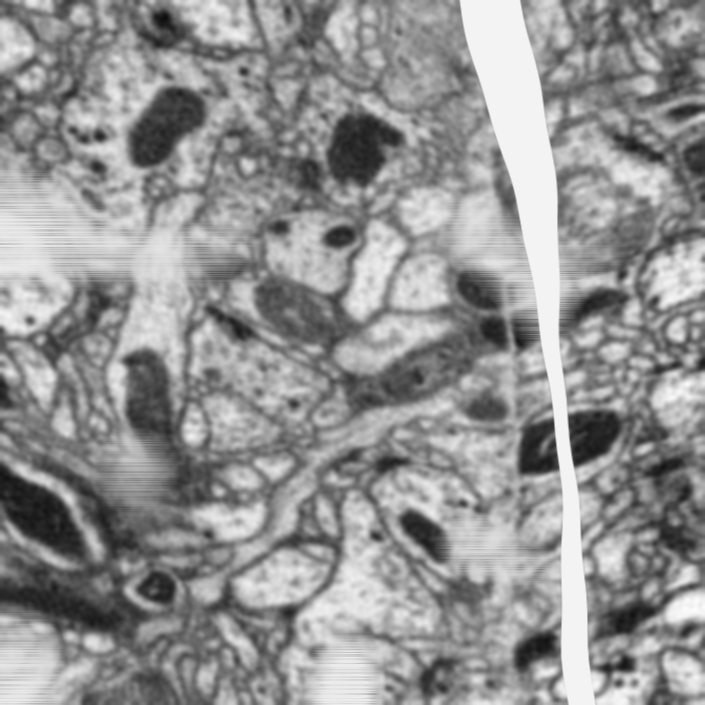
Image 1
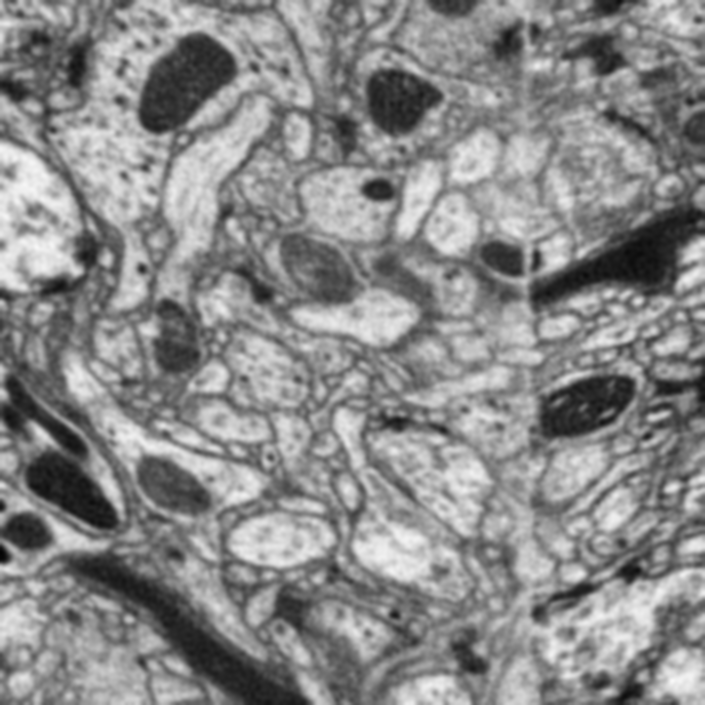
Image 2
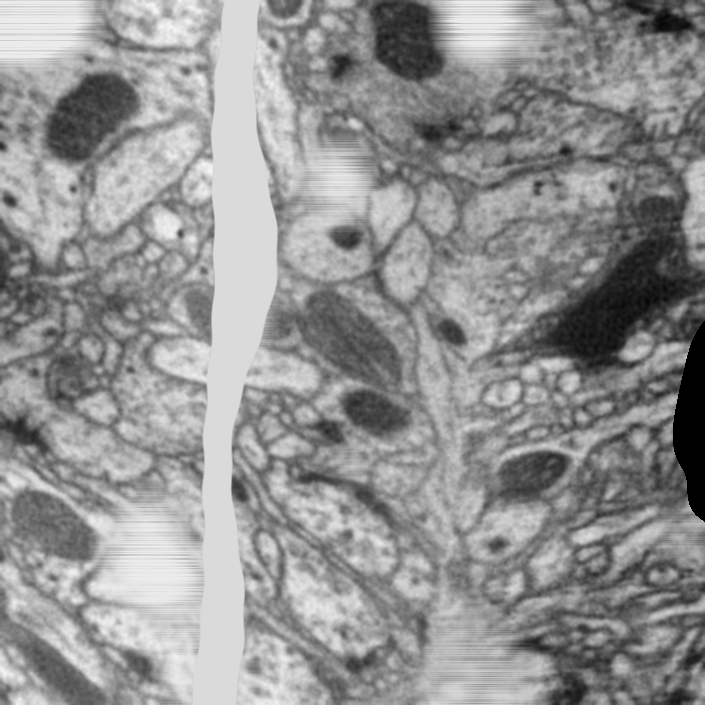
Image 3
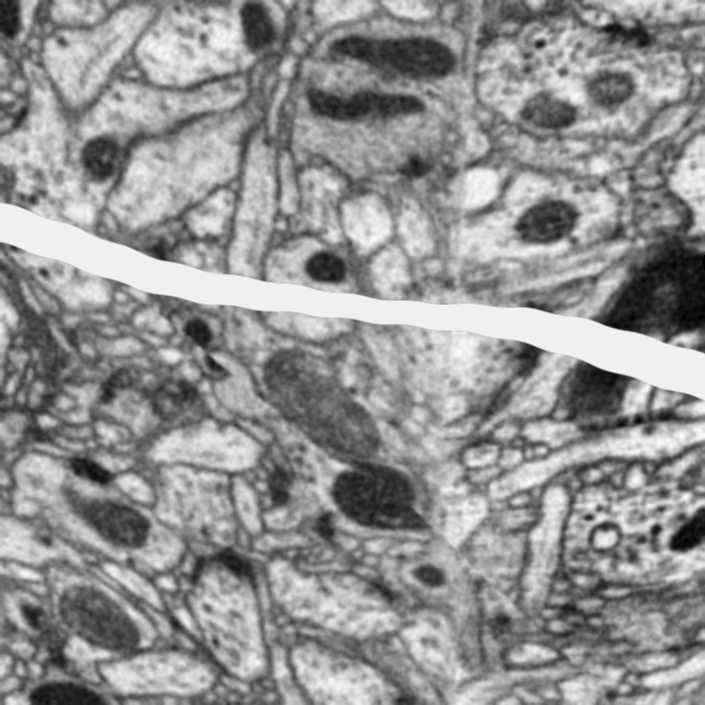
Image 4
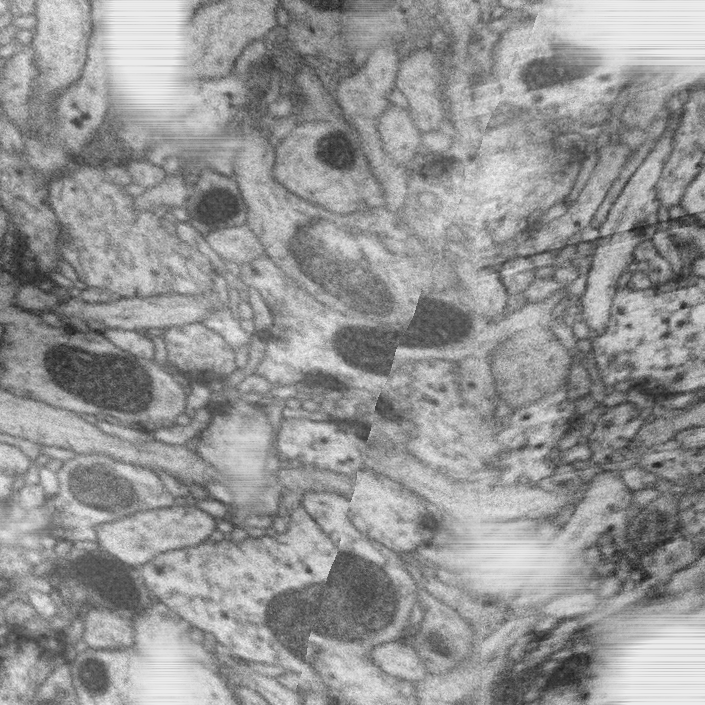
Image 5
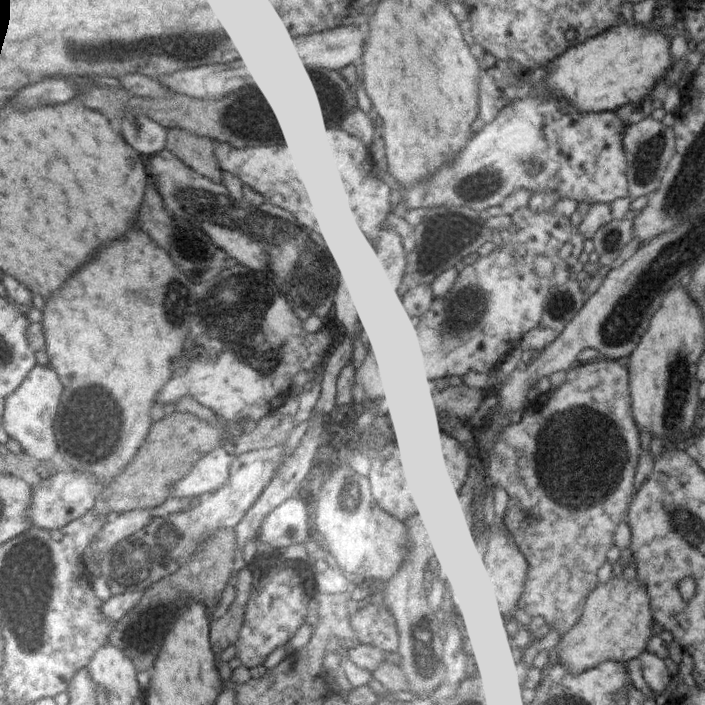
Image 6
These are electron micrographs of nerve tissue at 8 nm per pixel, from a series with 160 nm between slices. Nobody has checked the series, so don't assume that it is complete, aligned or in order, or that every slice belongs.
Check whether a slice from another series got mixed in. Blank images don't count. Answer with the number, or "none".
6

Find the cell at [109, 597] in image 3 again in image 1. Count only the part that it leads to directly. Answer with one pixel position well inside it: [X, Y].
[285, 577]

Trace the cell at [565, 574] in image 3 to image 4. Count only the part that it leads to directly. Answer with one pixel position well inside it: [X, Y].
[546, 559]

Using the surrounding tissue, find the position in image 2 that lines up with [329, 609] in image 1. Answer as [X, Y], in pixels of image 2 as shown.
[353, 569]

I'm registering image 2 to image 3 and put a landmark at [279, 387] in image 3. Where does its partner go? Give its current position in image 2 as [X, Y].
[346, 337]

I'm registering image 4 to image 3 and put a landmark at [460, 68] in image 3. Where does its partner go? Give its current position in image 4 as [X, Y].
[437, 101]

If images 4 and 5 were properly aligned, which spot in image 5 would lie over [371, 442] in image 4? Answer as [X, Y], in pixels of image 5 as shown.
[395, 303]

